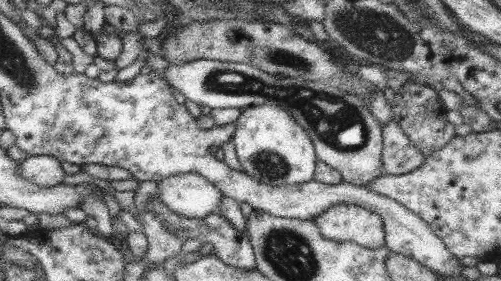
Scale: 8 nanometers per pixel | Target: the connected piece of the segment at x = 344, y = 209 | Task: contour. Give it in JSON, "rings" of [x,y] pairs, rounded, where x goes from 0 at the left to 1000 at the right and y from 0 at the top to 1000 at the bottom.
{"rings":[[[673,722],[625,783],[643,840],[665,858],[705,858],[733,886],[766,872],[762,776],[721,733]]]}

